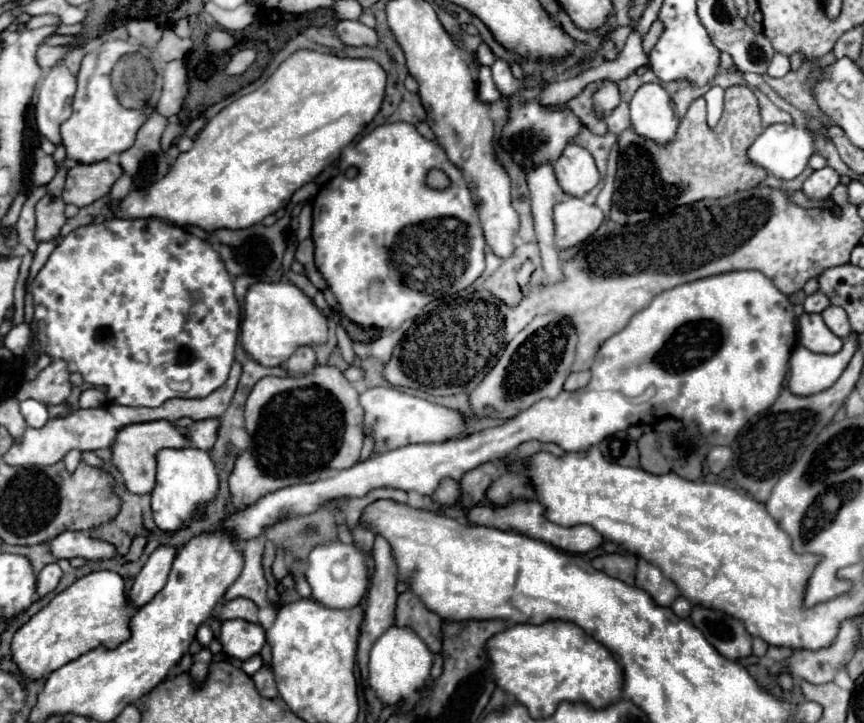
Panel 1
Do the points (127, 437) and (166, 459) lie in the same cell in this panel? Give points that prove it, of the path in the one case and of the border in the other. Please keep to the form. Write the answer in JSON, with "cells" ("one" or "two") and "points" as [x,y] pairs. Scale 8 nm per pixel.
{"cells":"two","points":[[149,494],[153,491],[154,485],[156,485],[157,454],[161,450],[164,450],[165,448],[181,449],[190,447]]}

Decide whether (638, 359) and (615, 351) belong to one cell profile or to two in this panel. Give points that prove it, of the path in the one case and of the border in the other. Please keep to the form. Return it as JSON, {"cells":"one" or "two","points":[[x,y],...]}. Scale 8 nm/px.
{"cells":"one","points":[[625,359]]}

